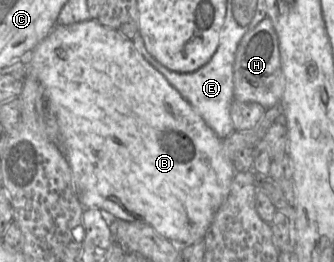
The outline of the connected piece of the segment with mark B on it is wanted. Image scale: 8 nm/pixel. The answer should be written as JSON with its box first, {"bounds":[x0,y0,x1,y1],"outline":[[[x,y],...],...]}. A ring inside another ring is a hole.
{"bounds":[26,20,236,245],"outline":[[[95,20],[70,25],[57,25],[26,57],[28,71],[33,71],[44,88],[45,107],[54,116],[63,144],[63,155],[72,171],[74,190],[83,208],[107,211],[115,218],[129,222],[141,222],[151,226],[160,236],[176,245],[188,245],[204,238],[211,220],[226,199],[236,173],[220,139],[195,111],[190,103],[154,69],[136,50],[131,39],[118,31],[105,27]]]}

